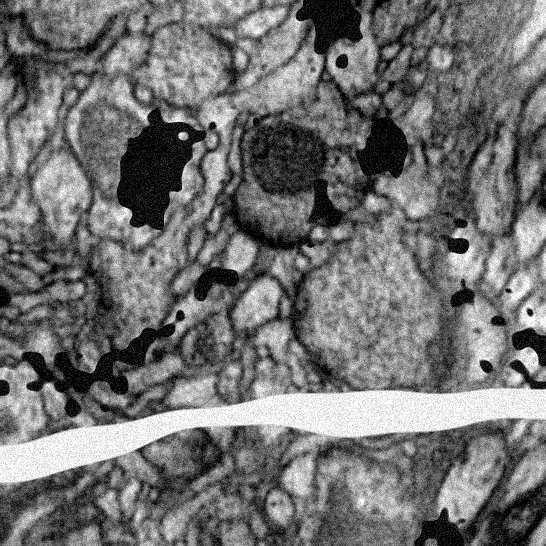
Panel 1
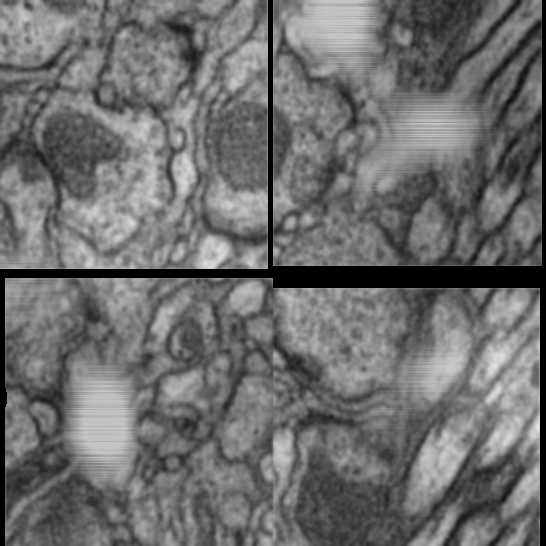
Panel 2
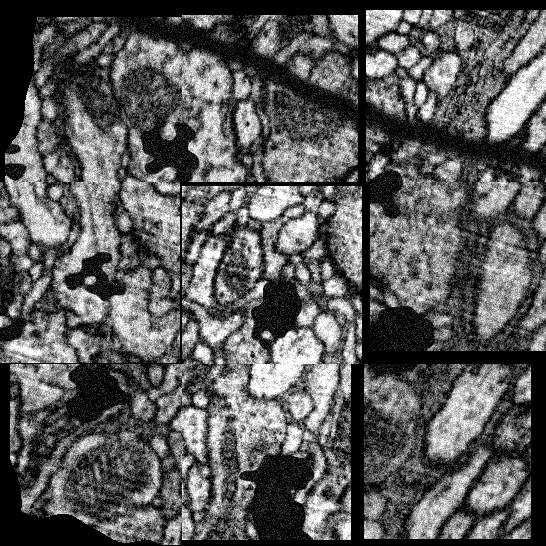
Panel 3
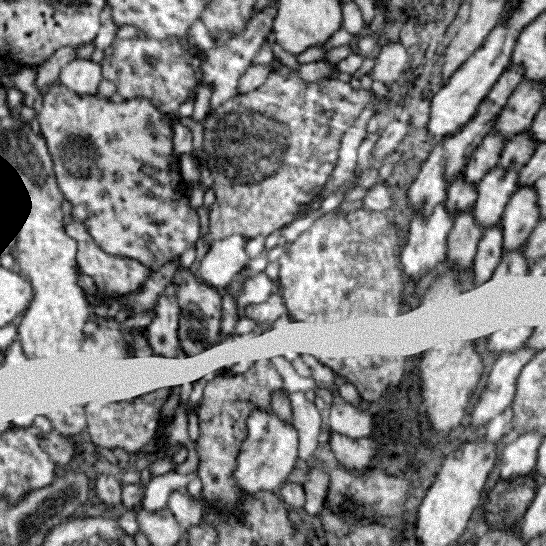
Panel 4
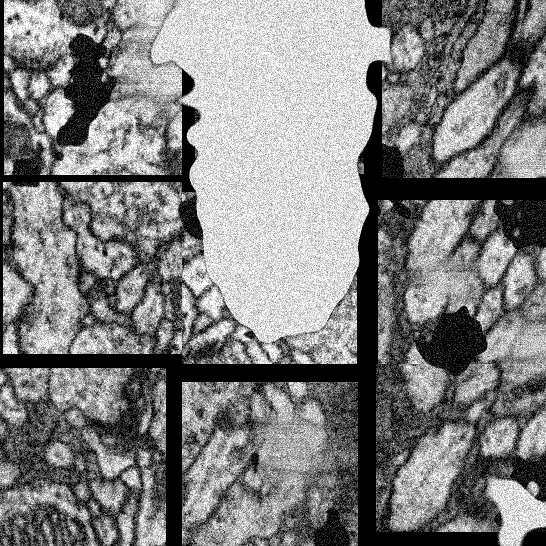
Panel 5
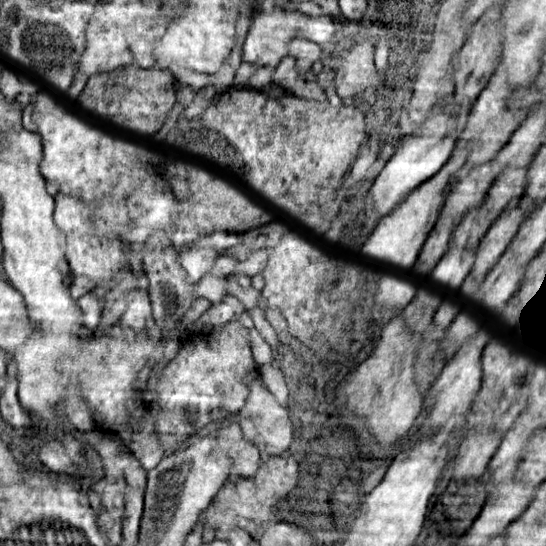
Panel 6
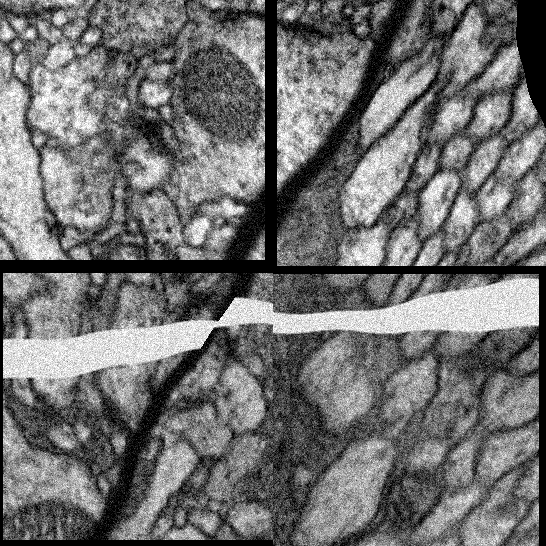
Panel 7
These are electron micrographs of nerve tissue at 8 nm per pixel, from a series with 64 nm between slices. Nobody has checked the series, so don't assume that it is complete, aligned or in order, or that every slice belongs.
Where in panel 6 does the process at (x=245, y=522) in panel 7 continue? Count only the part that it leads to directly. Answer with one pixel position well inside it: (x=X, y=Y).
(x=288, y=542)

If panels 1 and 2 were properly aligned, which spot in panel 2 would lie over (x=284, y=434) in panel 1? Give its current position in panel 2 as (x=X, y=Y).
(x=272, y=399)

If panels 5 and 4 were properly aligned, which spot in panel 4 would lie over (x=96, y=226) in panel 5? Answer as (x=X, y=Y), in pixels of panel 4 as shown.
(x=101, y=234)

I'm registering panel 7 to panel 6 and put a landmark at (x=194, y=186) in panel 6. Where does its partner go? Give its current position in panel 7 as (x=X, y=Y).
(x=195, y=148)

